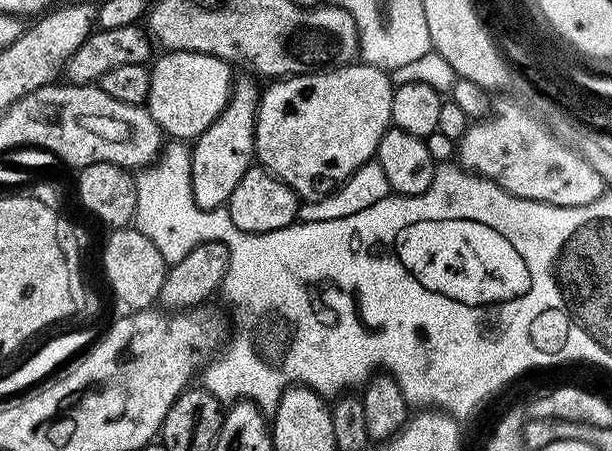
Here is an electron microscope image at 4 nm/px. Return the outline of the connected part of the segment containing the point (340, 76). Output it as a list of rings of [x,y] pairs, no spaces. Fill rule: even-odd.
[[[341,63],[320,71],[306,71],[272,82],[257,102],[257,126],[253,147],[260,168],[273,173],[306,202],[326,197],[340,187],[359,167],[377,156],[377,148],[393,119],[393,90],[390,74],[364,63]]]

